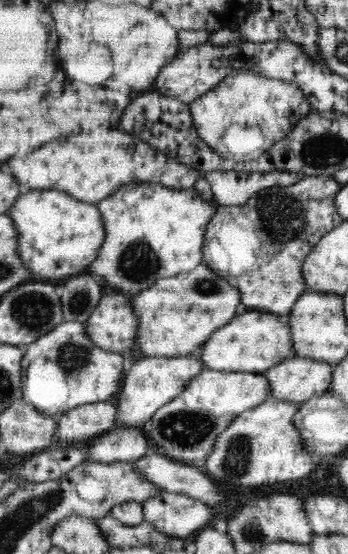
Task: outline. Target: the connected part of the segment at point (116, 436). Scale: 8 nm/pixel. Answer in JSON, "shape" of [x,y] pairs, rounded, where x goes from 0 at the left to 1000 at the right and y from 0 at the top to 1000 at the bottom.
{"shape":[[[330,771],[267,800],[247,836],[379,836],[414,825],[431,809],[428,789],[411,774]]]}

